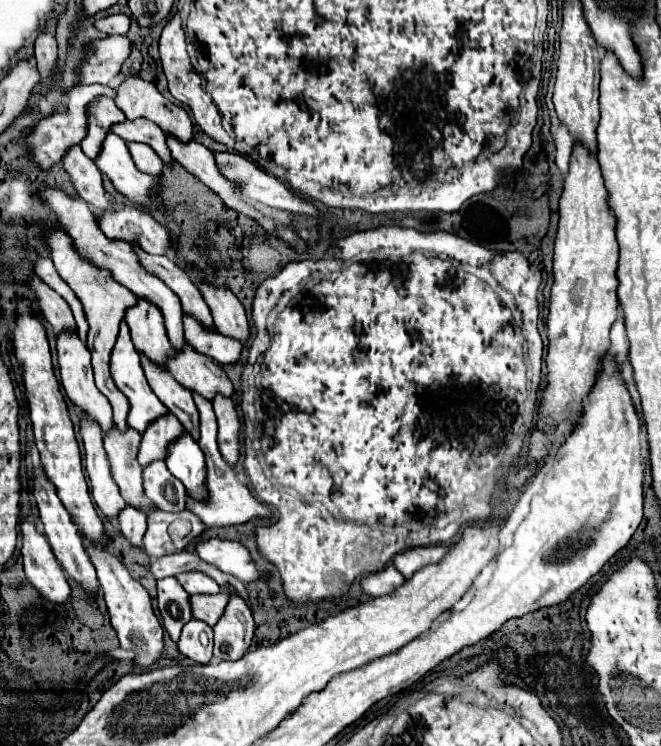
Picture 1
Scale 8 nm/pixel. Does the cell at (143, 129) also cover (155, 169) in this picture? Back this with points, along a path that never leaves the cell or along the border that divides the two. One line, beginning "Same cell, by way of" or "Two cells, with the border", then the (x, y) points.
Two cells, with the border (127, 143), (145, 143), (147, 146), (151, 147), (151, 150), (155, 151), (155, 154), (158, 155), (160, 159), (162, 159), (164, 165)

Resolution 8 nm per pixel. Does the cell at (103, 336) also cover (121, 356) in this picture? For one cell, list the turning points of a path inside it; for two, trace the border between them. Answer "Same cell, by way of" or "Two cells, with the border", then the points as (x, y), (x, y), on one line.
Two cells, with the border (124, 321), (121, 324), (119, 335), (111, 354), (110, 371), (116, 387), (122, 393), (125, 393), (128, 398), (129, 410)

